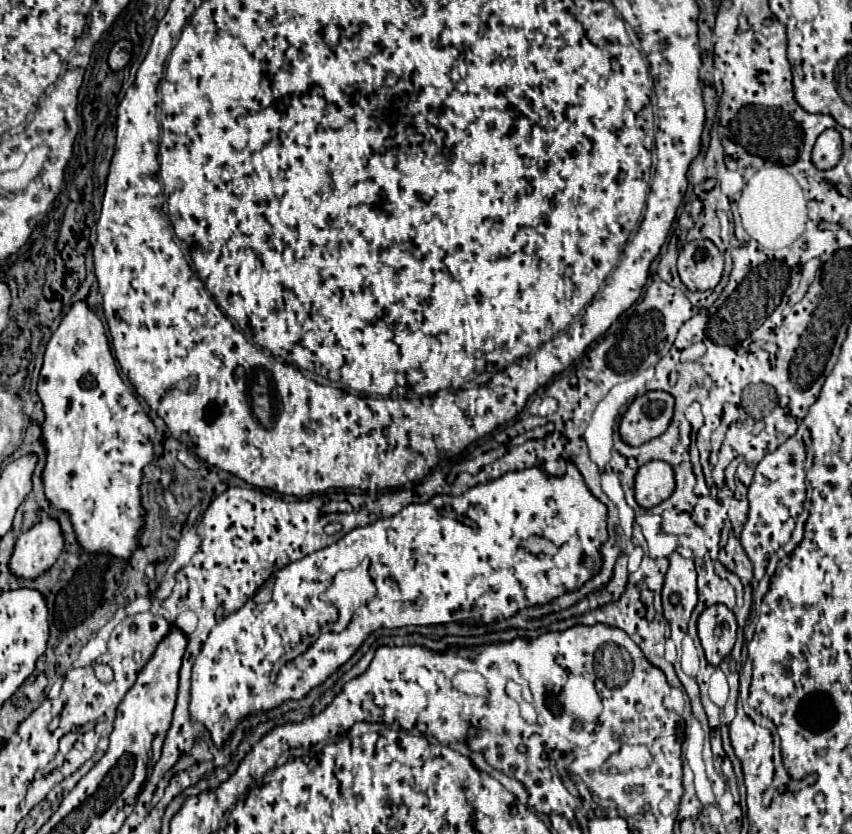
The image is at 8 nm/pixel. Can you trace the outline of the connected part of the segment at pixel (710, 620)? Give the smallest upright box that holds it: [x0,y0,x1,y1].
[697,604,737,666]

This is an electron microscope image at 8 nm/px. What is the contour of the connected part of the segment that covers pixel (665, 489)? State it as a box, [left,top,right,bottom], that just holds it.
[635,460,675,508]

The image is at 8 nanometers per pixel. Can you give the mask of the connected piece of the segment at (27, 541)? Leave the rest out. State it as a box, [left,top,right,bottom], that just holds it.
[11,518,65,578]

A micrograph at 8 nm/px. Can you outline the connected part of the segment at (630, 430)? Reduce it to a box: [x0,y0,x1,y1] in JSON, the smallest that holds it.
[619,390,675,446]

